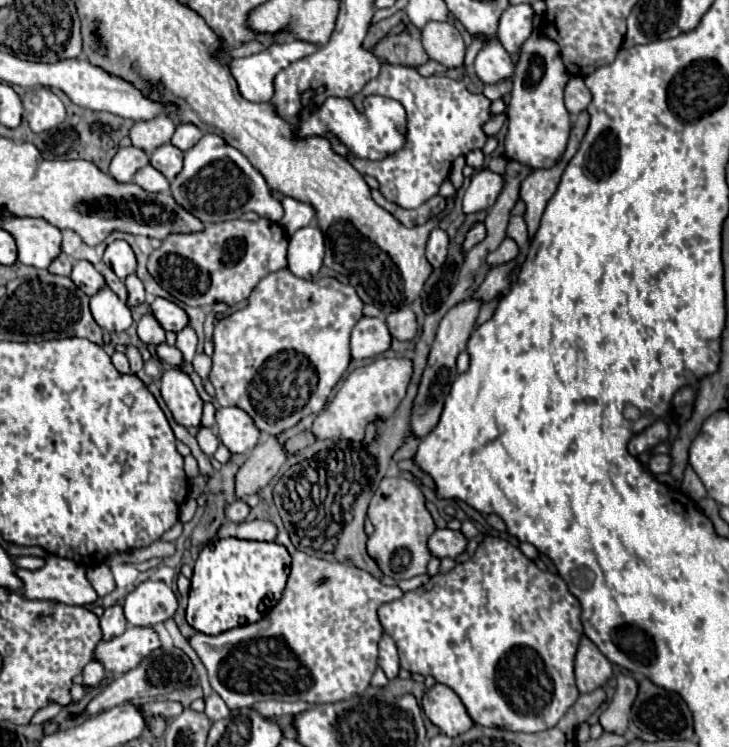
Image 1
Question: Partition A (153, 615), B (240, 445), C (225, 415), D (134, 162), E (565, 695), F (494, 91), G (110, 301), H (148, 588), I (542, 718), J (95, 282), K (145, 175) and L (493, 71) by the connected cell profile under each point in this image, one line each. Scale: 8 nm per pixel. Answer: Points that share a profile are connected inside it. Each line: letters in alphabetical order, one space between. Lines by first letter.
A H
B C
D
E I
F
G
J
K
L

